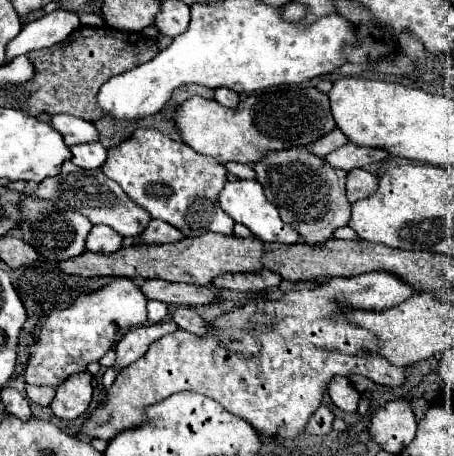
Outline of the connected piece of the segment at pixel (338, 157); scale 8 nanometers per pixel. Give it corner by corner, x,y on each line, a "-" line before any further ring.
347,144
347,146
341,146
337,148
335,152
331,152
325,162
333,168
339,168
339,170
355,170
355,168
365,168
367,164
373,164
373,162
379,162
387,158
387,152
385,150
379,150
379,148
359,148
355,144

